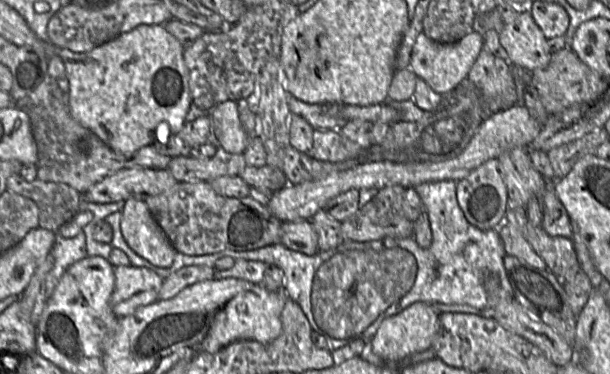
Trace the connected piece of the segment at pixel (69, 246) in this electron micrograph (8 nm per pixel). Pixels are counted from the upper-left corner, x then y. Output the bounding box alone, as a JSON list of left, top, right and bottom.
[44,230,88,299]

